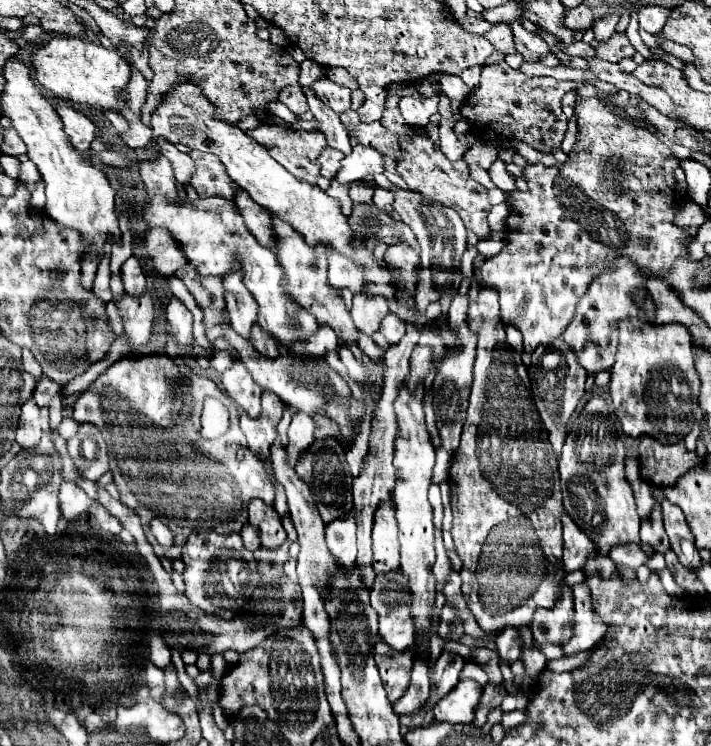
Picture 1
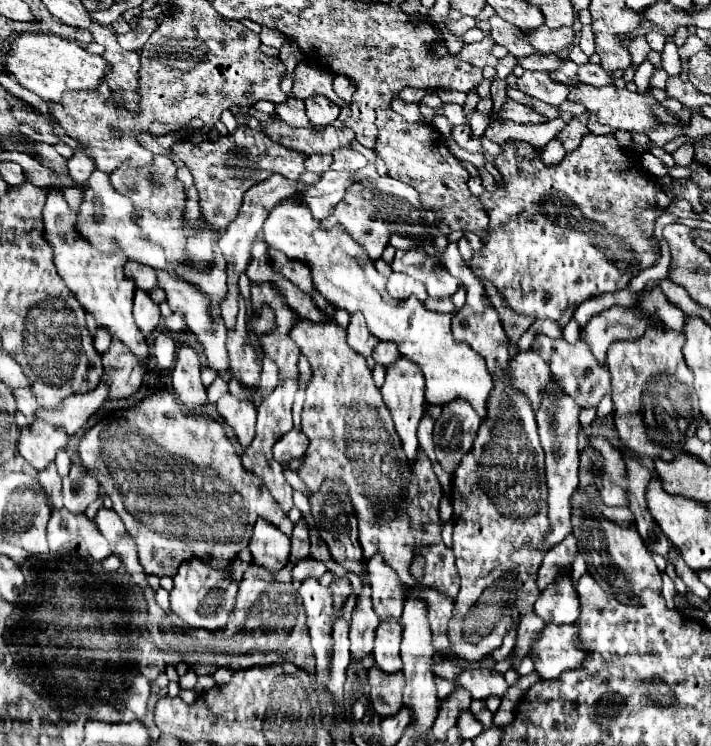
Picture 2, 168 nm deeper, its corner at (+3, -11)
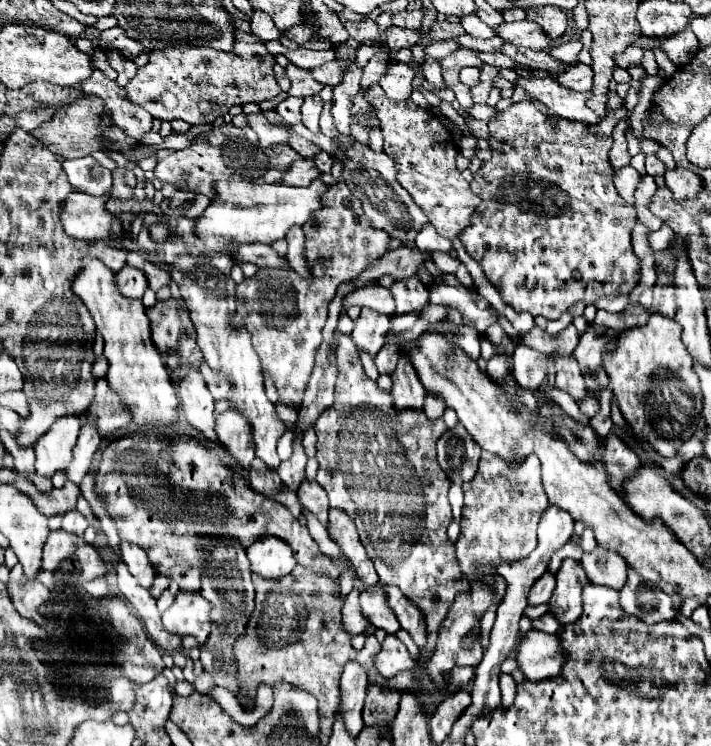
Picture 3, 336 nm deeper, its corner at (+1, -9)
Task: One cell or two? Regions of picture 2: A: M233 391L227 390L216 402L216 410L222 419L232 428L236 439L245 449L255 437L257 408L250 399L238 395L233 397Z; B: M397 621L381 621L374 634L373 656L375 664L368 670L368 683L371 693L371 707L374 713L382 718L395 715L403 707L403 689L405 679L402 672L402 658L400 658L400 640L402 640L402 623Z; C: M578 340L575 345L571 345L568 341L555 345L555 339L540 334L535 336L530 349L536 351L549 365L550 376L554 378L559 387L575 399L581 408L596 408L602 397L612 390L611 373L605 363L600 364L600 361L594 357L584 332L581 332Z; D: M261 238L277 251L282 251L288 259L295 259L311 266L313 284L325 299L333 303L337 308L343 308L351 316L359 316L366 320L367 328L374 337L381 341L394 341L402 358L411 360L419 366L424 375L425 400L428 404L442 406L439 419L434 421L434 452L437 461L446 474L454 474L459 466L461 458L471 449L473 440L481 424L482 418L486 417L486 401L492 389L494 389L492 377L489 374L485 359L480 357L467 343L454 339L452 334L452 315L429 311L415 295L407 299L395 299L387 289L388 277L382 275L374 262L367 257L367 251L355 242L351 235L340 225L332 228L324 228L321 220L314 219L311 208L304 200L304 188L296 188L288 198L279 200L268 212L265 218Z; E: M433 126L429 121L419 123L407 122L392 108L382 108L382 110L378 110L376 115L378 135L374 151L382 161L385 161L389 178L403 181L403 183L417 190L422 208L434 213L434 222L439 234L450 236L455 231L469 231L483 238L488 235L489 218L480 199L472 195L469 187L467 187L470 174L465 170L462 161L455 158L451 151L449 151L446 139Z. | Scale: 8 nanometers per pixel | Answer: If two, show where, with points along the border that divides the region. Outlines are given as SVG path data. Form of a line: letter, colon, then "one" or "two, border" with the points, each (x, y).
A: one
B: two, border (375, 664), (385, 671), (401, 670)
C: one
D: two, border (441, 405), (448, 400), (461, 397), (471, 405), (481, 418)
E: one

